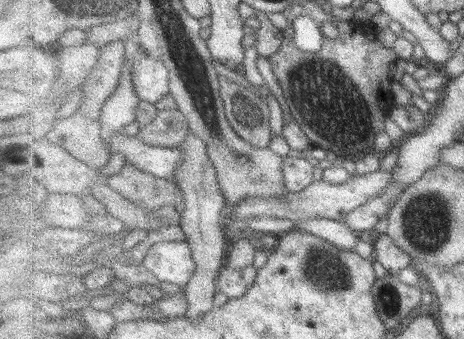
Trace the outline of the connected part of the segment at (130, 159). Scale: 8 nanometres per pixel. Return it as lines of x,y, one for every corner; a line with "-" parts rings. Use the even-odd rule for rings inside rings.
118,131
112,137
110,149
114,153
122,153
128,165
134,165
144,173
168,180
175,177
175,171
183,160
183,151
179,147
146,145
140,137
126,137
124,131

